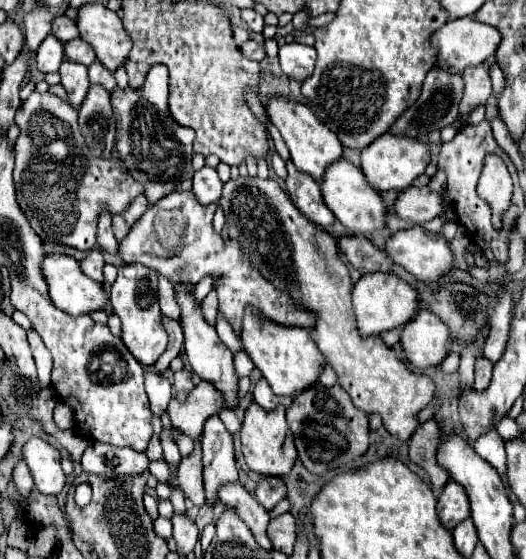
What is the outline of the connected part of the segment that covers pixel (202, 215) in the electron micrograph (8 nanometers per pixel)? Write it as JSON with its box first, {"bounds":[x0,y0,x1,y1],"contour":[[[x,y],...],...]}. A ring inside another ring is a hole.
{"bounds":[119,191,317,337],"contour":[[[173,191],[151,205],[131,227],[129,235],[119,245],[119,257],[123,263],[141,263],[149,269],[155,269],[157,273],[171,279],[171,283],[183,283],[189,289],[195,289],[195,285],[205,275],[211,275],[213,289],[217,289],[219,297],[219,313],[231,323],[237,337],[241,335],[241,323],[247,305],[255,307],[261,317],[269,319],[271,323],[313,329],[317,315],[301,307],[301,303],[297,303],[289,291],[273,287],[273,283],[251,265],[249,255],[237,241],[223,239],[213,229],[213,213],[215,205],[201,205],[193,191]]]}

